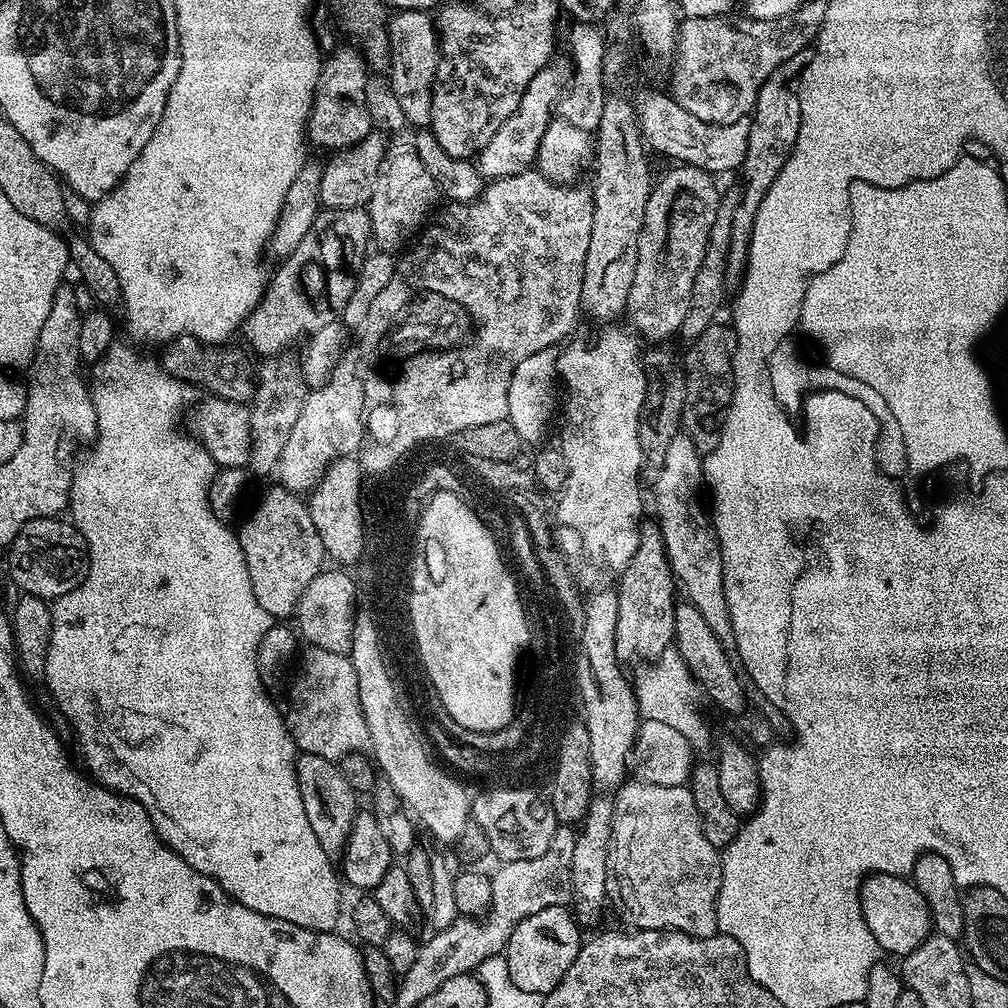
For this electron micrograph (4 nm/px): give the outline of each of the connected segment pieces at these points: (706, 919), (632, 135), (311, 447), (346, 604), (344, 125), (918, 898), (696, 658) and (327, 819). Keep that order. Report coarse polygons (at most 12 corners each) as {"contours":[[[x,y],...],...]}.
{"contours":[[[691,787],[615,793],[614,892],[637,929],[717,935],[721,849]],[[635,105],[594,136],[583,313],[625,313],[653,179]],[[337,363],[308,393],[282,449],[279,483],[311,493],[358,453],[364,387]],[[343,569],[321,570],[294,613],[311,647],[347,655],[358,598]],[[359,47],[323,59],[306,129],[339,154],[374,130]],[[873,872],[861,912],[881,953],[903,958],[933,934],[911,879]],[[694,605],[675,610],[675,651],[722,710],[748,705],[728,651]],[[297,755],[298,794],[322,850],[339,857],[358,811],[337,761]]]}

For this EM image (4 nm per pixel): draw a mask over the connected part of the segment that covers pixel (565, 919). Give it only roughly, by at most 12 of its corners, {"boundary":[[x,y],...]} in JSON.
{"boundary":[[546,906],[514,926],[514,986],[539,996],[574,966],[581,925]]}

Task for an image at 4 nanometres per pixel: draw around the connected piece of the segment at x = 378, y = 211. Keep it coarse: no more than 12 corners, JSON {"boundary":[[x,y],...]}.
{"boundary":[[413,145],[391,147],[366,208],[393,253],[439,194]]}

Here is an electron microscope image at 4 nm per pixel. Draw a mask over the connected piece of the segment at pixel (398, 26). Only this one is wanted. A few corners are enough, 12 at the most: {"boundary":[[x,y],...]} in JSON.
{"boundary":[[427,11],[390,21],[388,85],[405,123],[426,128],[439,64]]}

